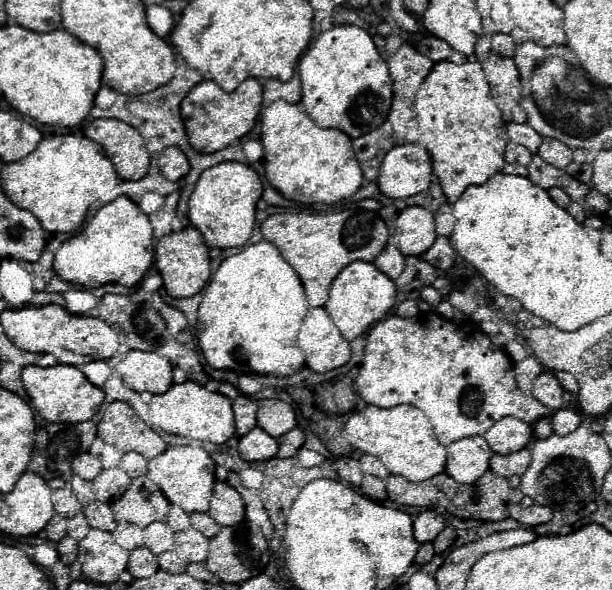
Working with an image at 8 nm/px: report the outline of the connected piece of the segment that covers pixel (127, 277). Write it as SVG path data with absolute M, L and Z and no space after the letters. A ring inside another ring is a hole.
M118 197L100 207L92 221L72 239L64 241L54 254L54 271L72 283L98 287L116 281L125 287L138 285L144 271L154 263L156 241L146 215L128 197Z

